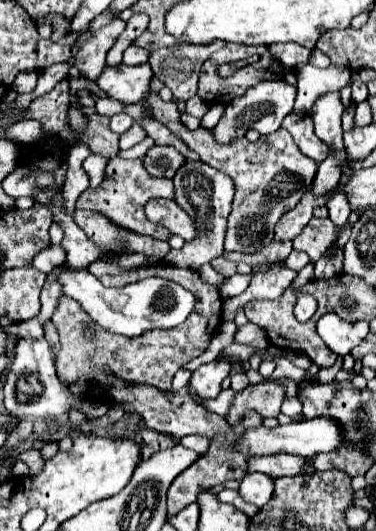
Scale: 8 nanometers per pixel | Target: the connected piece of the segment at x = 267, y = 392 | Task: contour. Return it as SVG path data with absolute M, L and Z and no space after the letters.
M267 382L261 386L247 386L237 394L233 410L227 414L229 424L239 424L246 412L255 410L263 418L277 418L281 414L281 404L285 400L285 390L279 382Z

